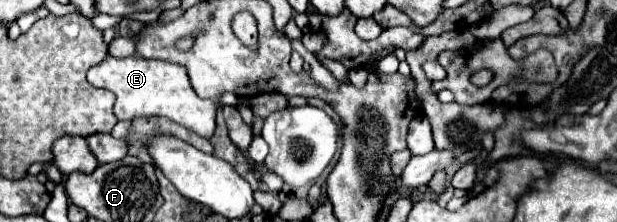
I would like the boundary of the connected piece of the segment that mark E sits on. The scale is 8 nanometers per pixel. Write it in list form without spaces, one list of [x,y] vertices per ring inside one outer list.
[[[106,57],[100,65],[94,65],[88,71],[88,81],[94,87],[108,89],[116,95],[114,115],[122,121],[132,121],[134,117],[162,115],[168,117],[202,137],[212,137],[216,129],[216,103],[208,99],[200,99],[192,89],[186,69],[182,65],[174,65],[160,59],[144,59],[144,57]]]

